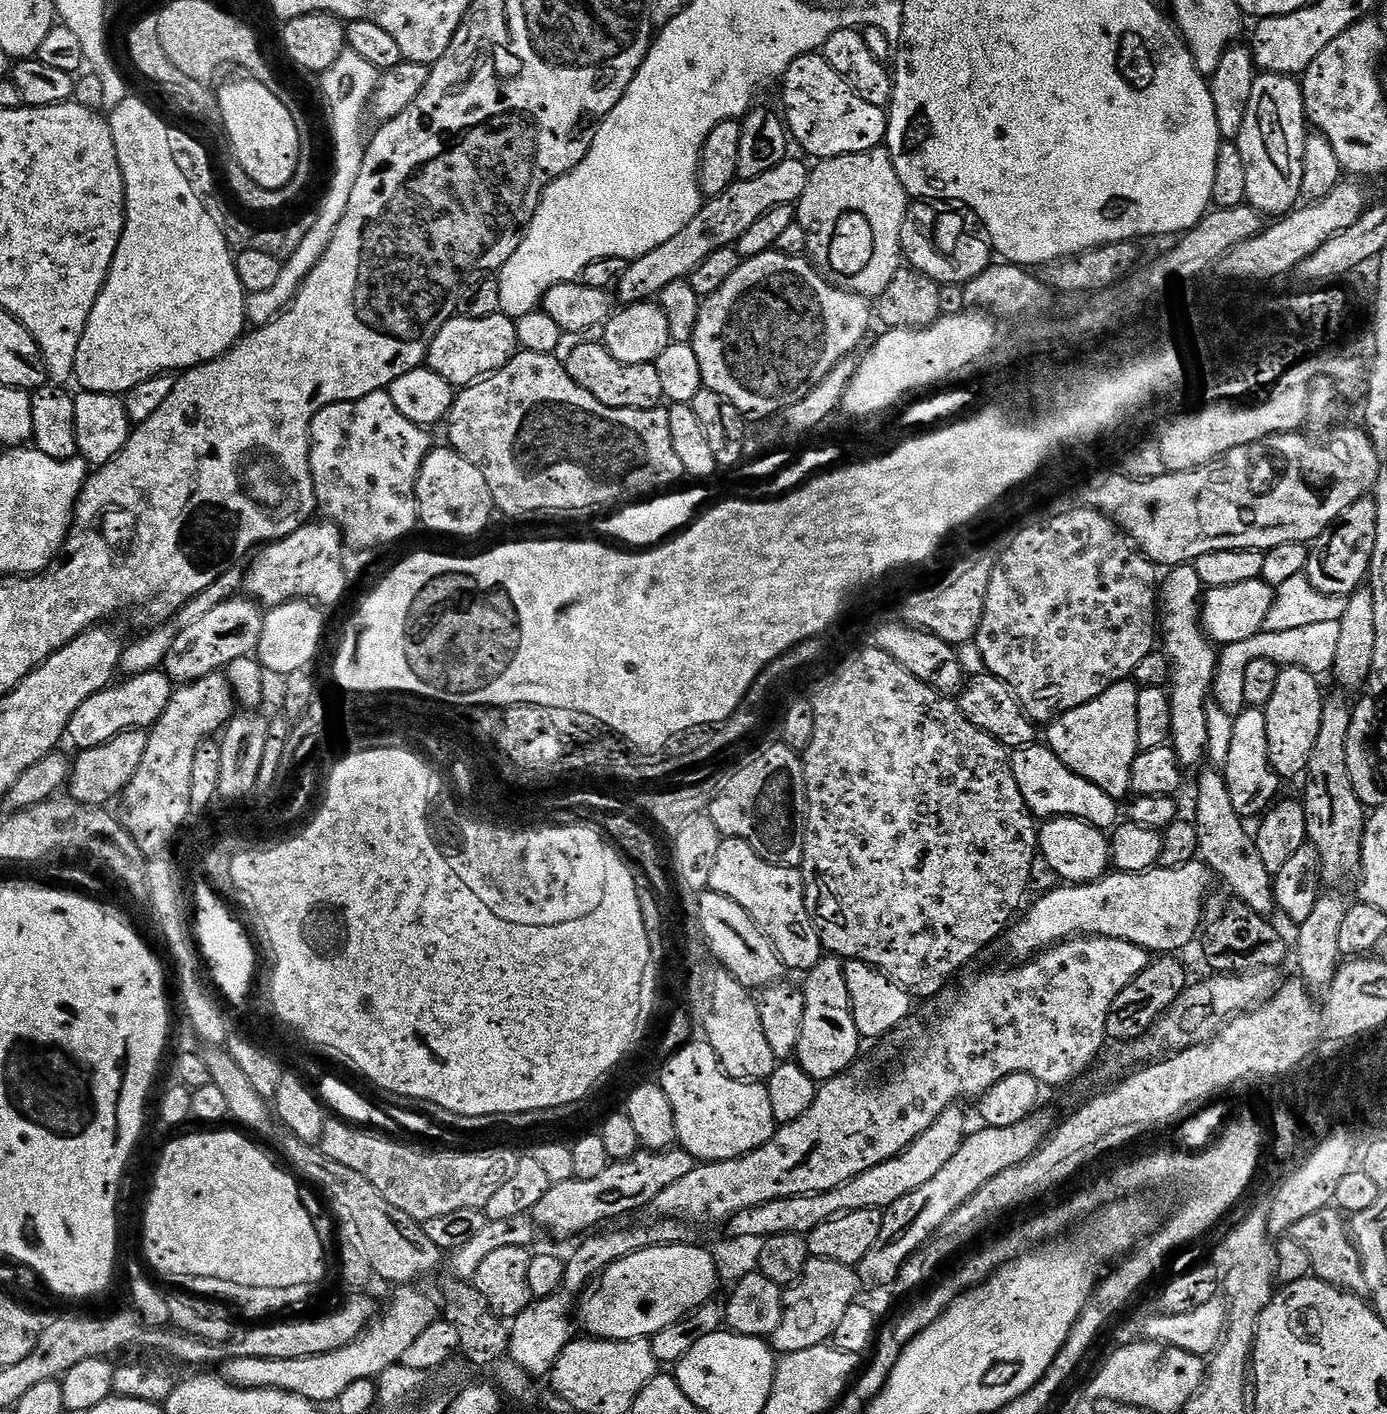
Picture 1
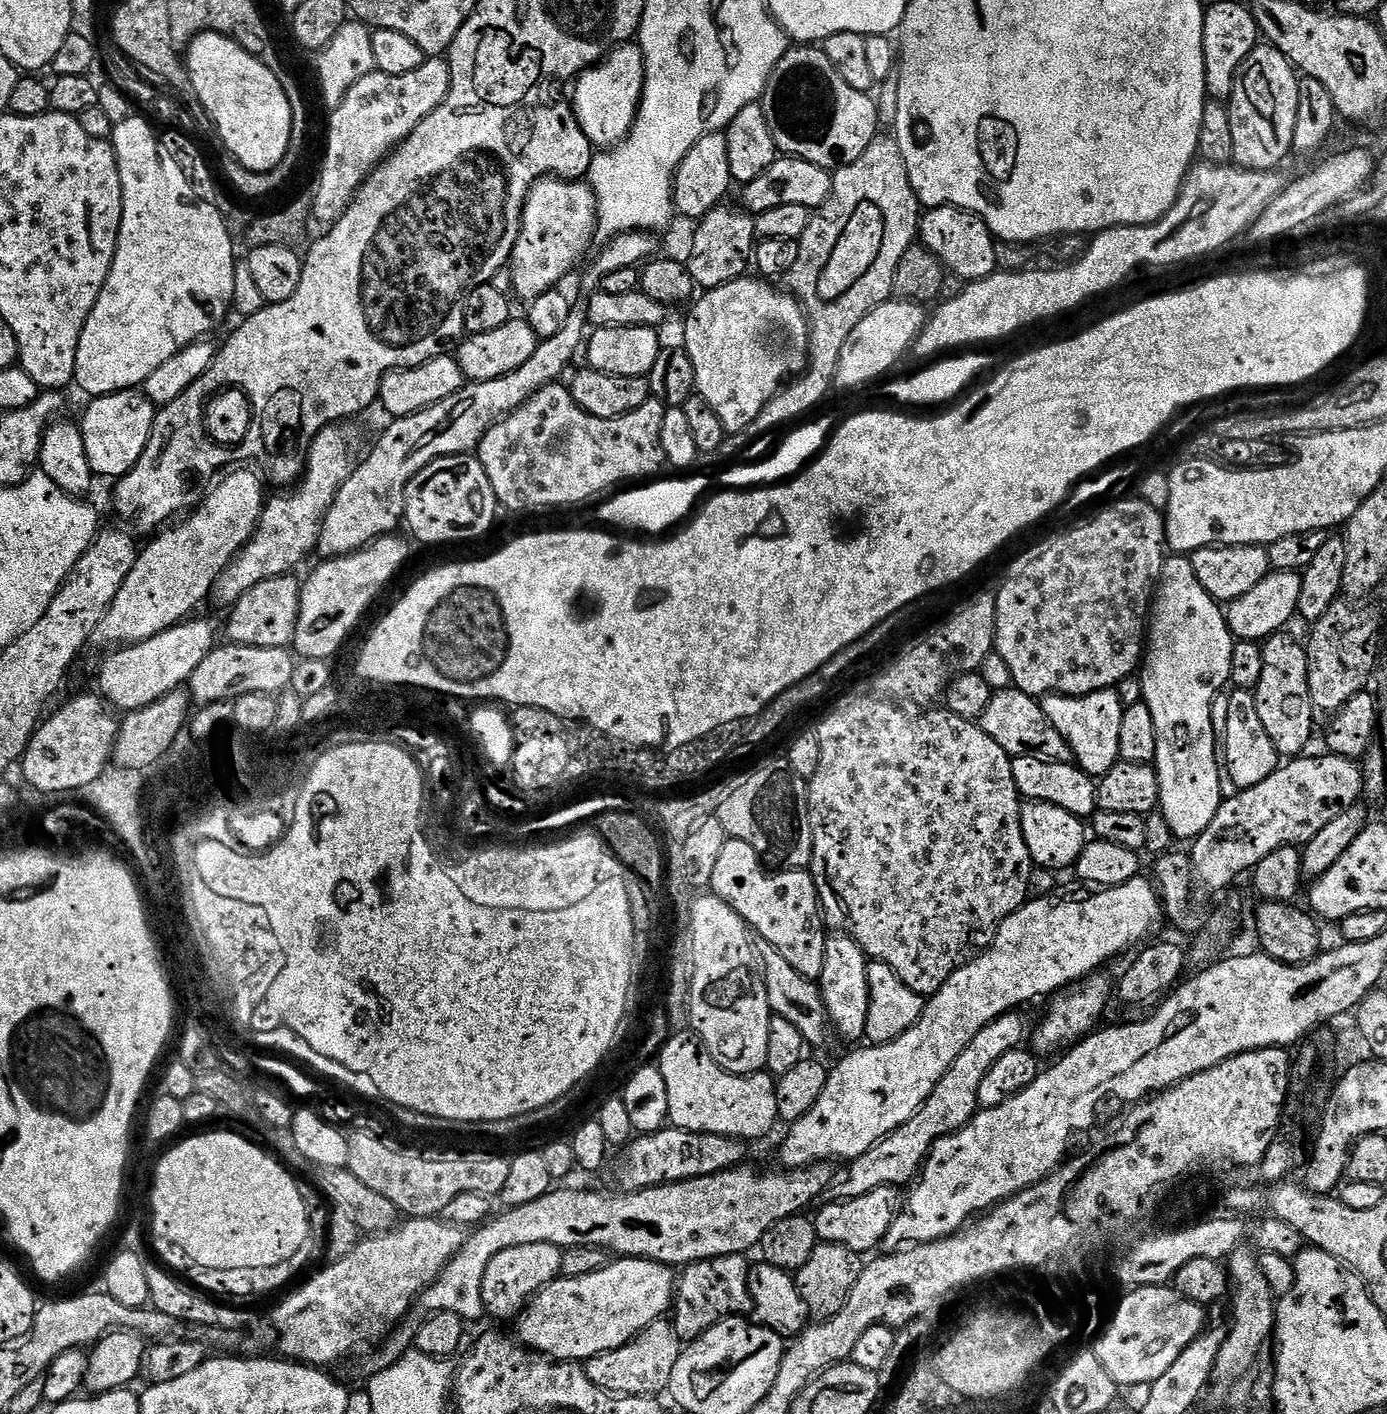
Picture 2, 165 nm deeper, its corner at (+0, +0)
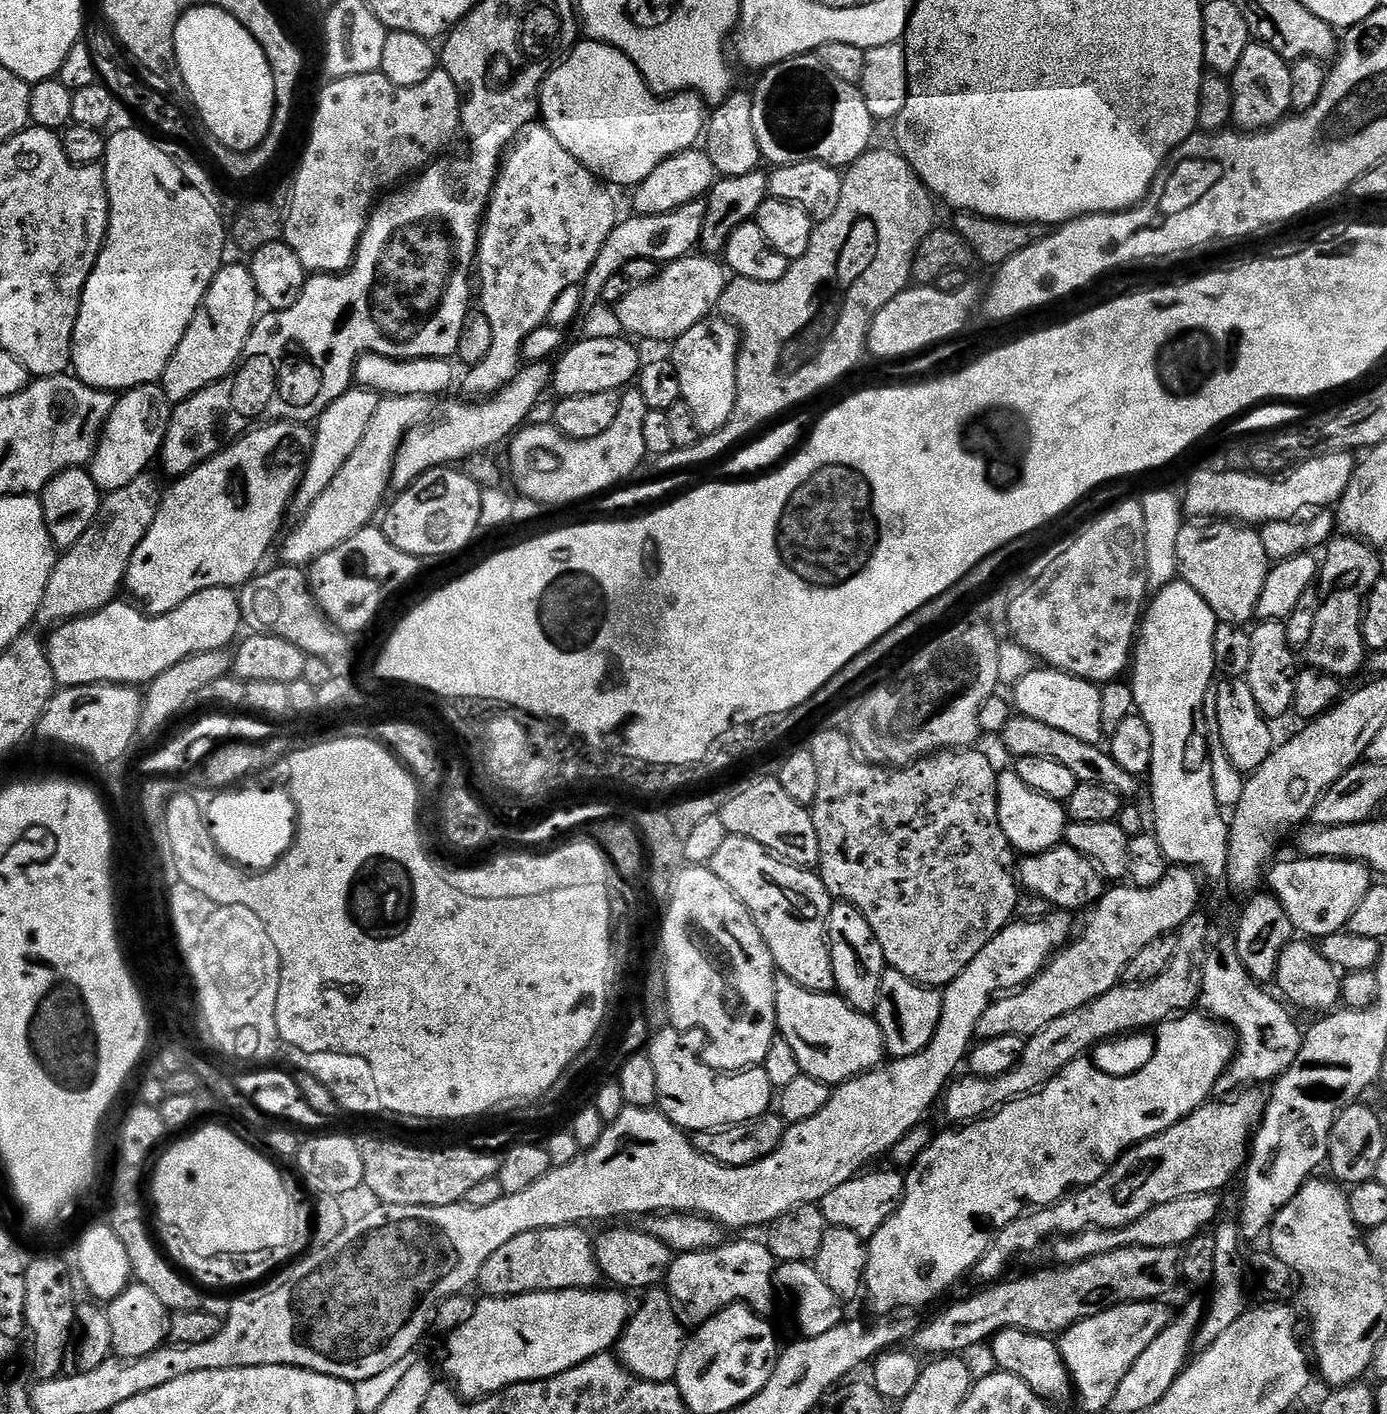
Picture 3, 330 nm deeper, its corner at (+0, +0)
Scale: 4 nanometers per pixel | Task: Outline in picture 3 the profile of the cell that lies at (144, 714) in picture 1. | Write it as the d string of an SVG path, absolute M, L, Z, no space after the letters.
M231 588L202 590L165 616L147 615L132 602L113 602L91 616L53 627L46 653L56 683L66 688L83 684L147 686L158 674L194 654L227 649L241 635L236 595Z

